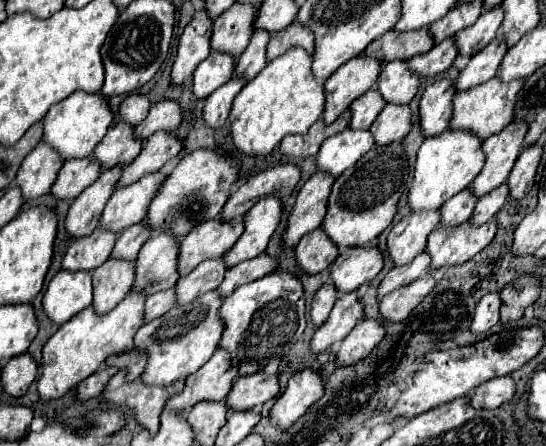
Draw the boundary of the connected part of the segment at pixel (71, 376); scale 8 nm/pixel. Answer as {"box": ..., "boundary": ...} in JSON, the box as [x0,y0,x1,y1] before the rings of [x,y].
{"box":[37,294,145,402],"boundary":[[[127,294],[111,312],[95,316],[93,308],[85,308],[69,322],[65,322],[43,346],[41,374],[37,378],[37,392],[41,402],[63,398],[79,382],[91,376],[111,354],[133,350],[133,334],[143,326],[145,294]]]}

